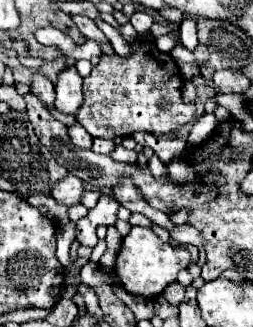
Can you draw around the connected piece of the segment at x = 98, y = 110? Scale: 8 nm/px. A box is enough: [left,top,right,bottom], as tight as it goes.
[75,41,197,139]

